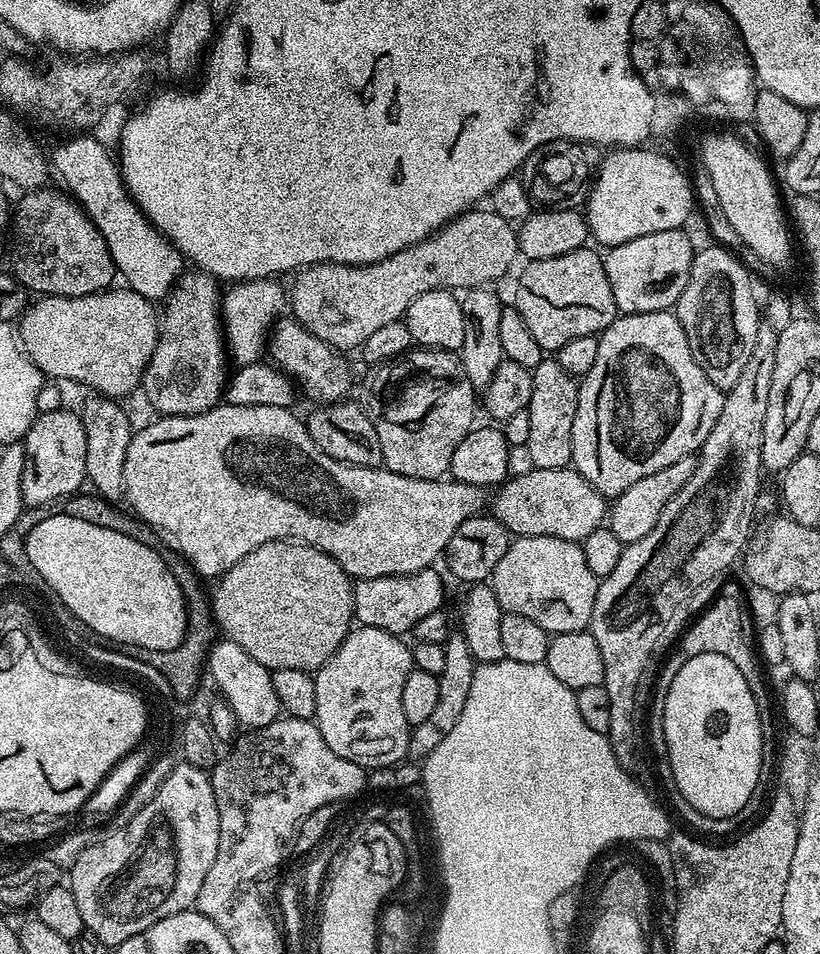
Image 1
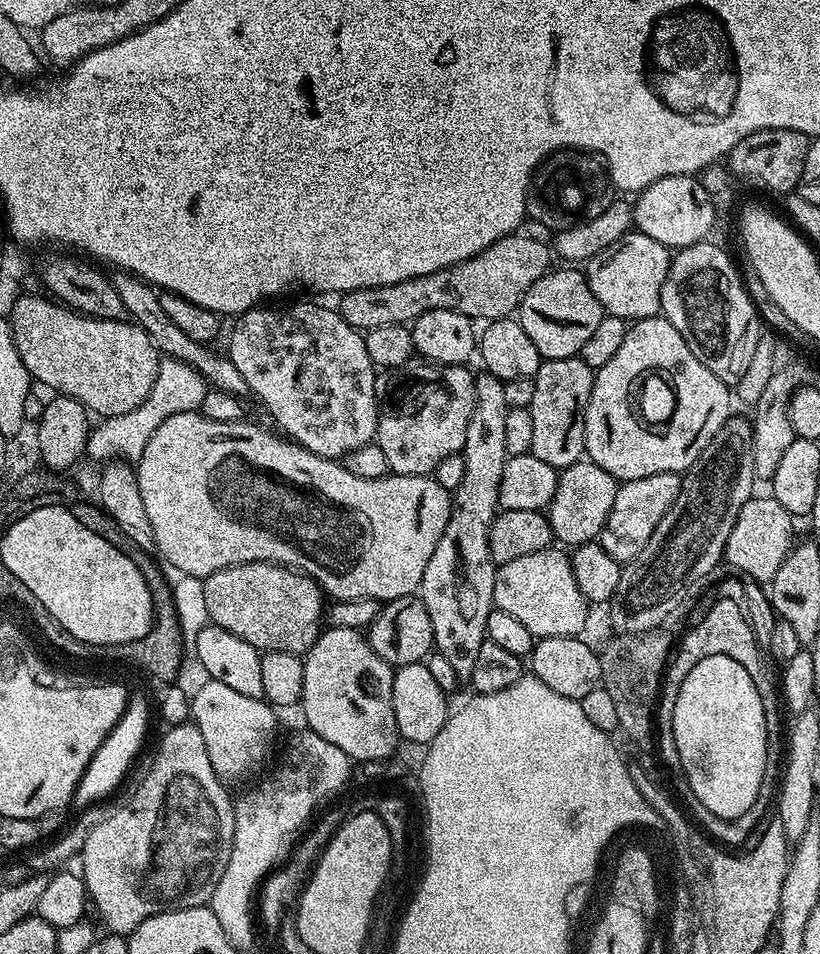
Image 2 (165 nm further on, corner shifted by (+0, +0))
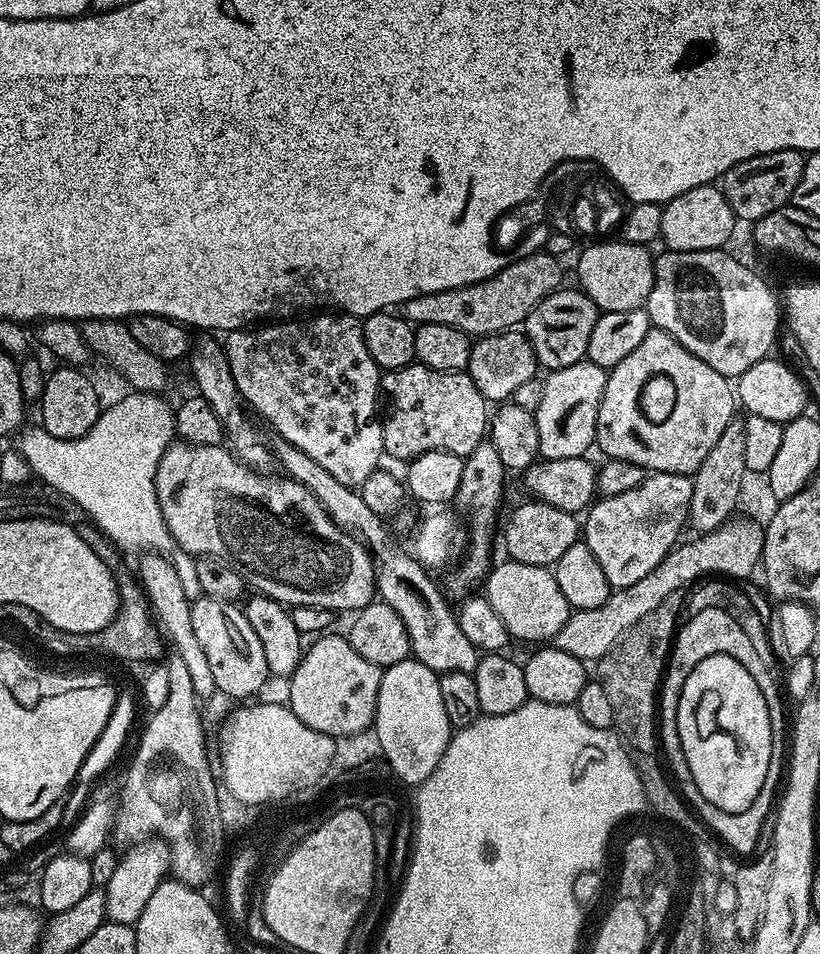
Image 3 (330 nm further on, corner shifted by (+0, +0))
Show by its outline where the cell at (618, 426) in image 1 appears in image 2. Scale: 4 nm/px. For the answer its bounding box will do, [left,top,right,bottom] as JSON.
[584,314,734,482]

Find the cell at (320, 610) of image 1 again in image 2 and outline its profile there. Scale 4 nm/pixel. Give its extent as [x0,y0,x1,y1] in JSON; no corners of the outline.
[203,560,326,654]

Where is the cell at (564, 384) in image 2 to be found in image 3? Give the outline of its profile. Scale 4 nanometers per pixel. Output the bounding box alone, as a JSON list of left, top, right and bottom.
[536,359,608,460]

